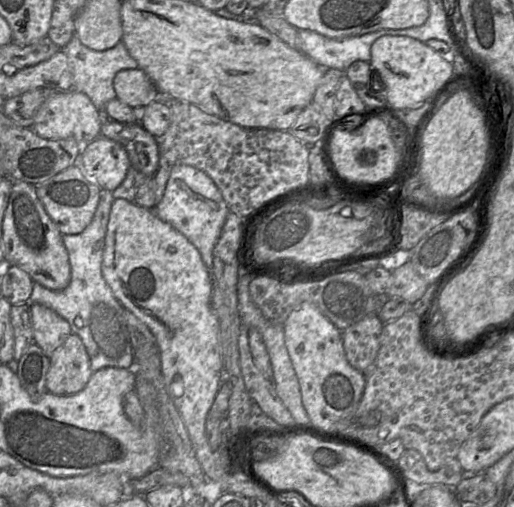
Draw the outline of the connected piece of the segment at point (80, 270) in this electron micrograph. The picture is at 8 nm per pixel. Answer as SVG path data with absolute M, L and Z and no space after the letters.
M100 189L100 200L90 224L79 234L63 235L63 244L69 255L71 280L61 291L47 289L34 282L28 302L48 307L64 318L72 333L82 340L90 359L90 368L96 372L105 367L132 369L134 362L130 334L124 319L124 308L114 297L102 276L102 259L109 215L114 198Z

